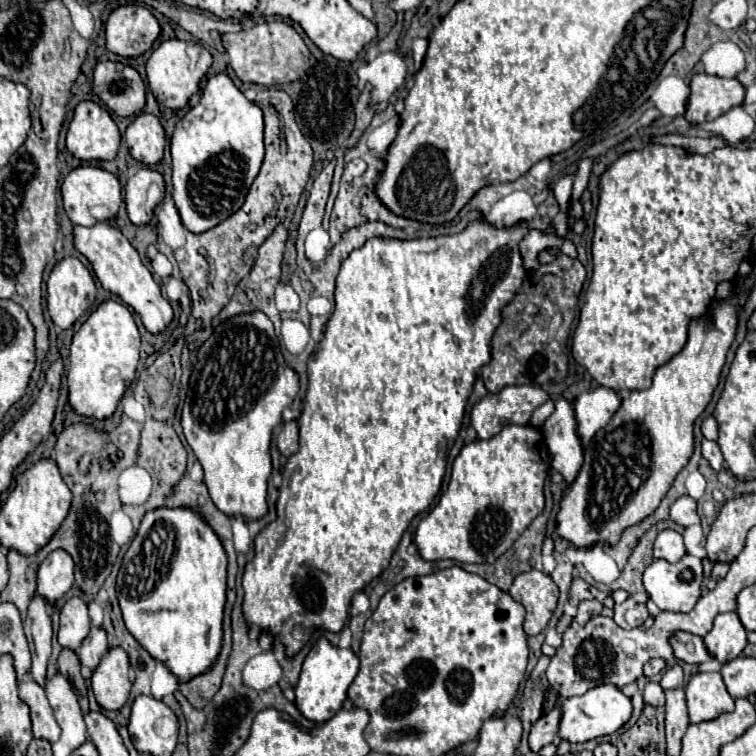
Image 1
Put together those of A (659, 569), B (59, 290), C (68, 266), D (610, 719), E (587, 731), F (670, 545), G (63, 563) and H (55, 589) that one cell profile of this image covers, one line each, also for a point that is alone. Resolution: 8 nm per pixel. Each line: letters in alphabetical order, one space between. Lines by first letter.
A
B C
D E
F
G H

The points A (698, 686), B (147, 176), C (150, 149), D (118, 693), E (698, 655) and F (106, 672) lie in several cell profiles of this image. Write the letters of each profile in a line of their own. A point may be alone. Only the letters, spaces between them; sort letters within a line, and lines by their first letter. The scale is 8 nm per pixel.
A
B
C
D F
E

